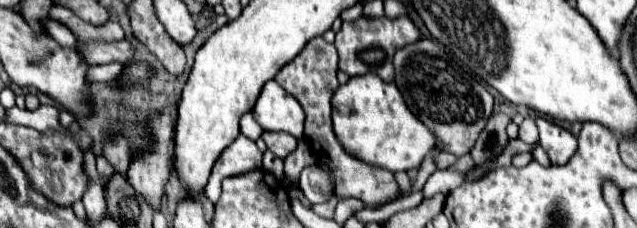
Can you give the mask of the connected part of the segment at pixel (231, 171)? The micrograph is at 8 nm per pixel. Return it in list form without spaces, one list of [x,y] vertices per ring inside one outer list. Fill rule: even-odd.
[[[239,134],[239,138],[221,152],[221,158],[217,158],[211,178],[205,186],[205,196],[211,202],[217,202],[221,196],[223,178],[257,170],[261,168],[261,160],[263,160],[263,152],[255,146],[255,142]]]

